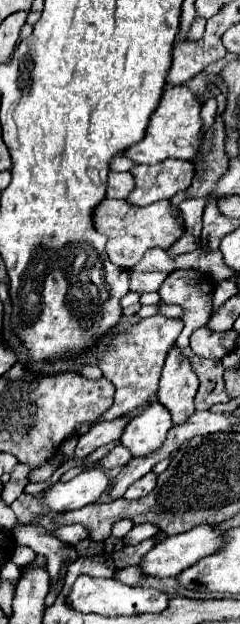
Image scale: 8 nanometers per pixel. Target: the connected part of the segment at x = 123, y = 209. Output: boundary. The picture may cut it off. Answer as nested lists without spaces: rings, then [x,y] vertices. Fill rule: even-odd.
[[[105,199],[95,209],[93,225],[99,233],[107,237],[107,255],[111,263],[119,265],[121,269],[131,269],[147,249],[153,249],[153,247],[167,249],[183,235],[177,215],[179,211],[175,211],[169,201],[159,201],[147,207],[135,207],[135,205],[129,205],[127,201]]]

